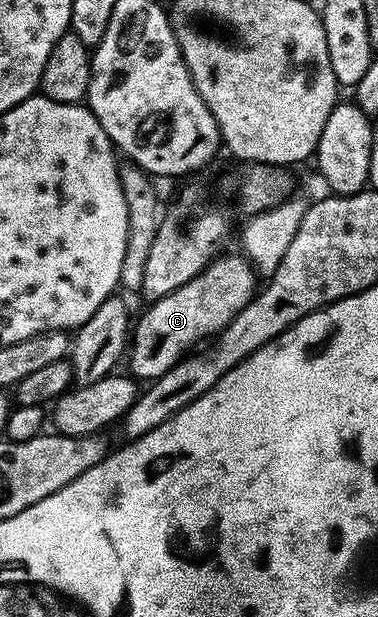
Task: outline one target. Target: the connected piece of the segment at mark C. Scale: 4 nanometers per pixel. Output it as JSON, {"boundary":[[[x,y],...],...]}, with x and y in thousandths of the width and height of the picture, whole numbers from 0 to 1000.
{"boundary":[[[632,412],[590,413],[563,420],[526,446],[516,446],[500,459],[484,459],[468,472],[410,486],[394,496],[402,499],[362,524],[357,519],[333,588],[349,593],[365,613],[399,618],[429,611],[429,605],[476,587],[489,571],[521,561],[516,556],[537,543],[558,545],[590,533],[630,506],[651,501],[651,494],[680,476],[683,446],[667,426]]]}

